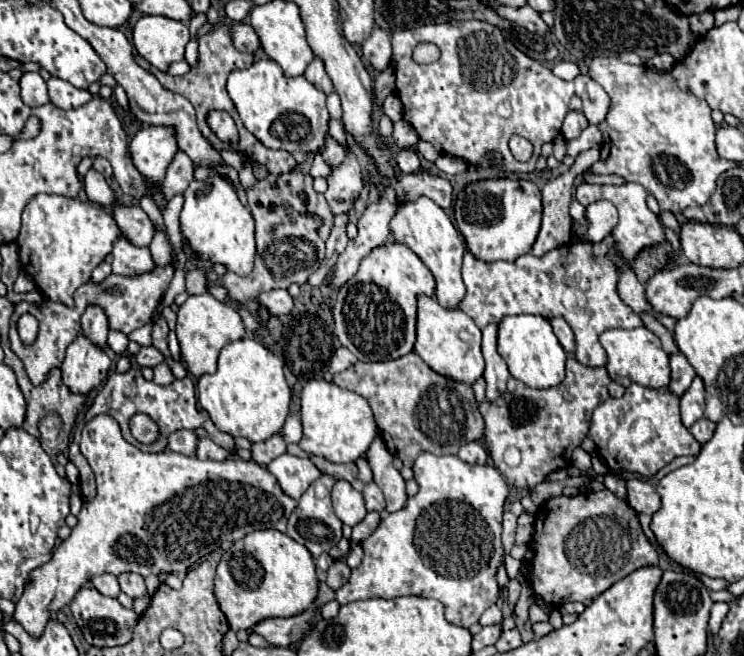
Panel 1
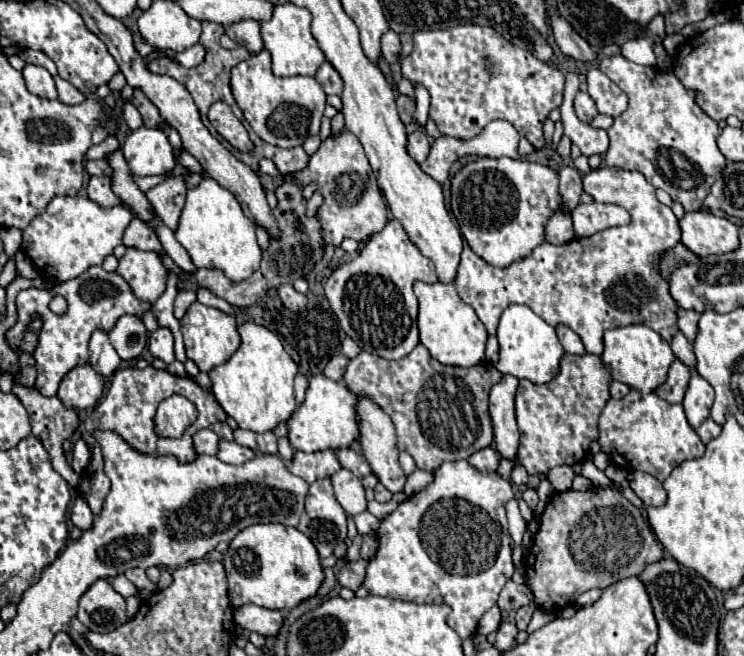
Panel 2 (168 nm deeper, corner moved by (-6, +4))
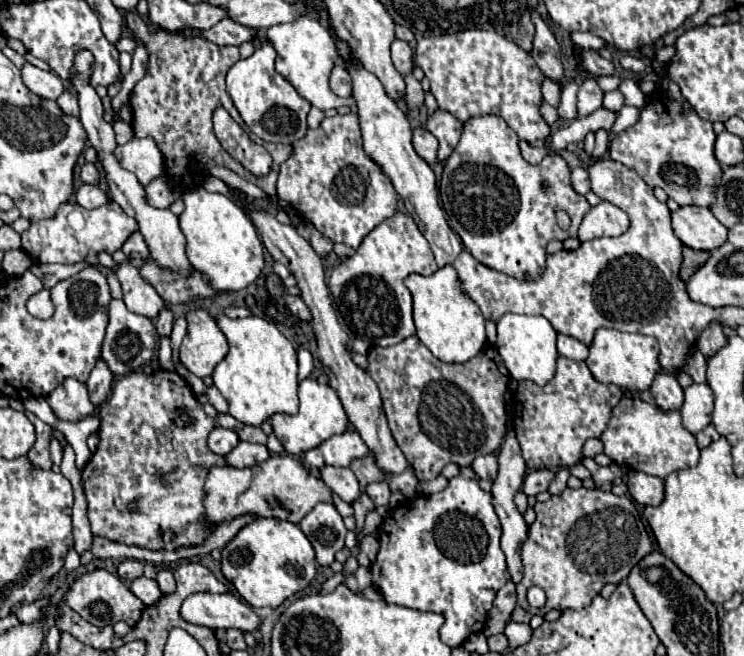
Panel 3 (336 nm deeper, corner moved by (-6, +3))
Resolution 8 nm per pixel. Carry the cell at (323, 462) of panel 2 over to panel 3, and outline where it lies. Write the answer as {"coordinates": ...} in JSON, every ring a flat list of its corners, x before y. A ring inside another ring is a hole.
{"coordinates":[[345,430,343,434,331,436,317,448,305,452,305,464,311,468,323,468,325,464,333,466,349,466,357,458,375,456,371,448,361,440,359,432]]}

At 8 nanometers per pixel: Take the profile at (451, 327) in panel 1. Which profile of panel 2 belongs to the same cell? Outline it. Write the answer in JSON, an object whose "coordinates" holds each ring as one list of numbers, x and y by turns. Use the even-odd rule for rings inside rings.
{"coordinates":[[421,283,413,285,419,299,419,335,421,343,429,349,431,357,443,365,455,367,475,367,485,361,485,343,487,331,479,321,477,313,459,299,453,283]]}

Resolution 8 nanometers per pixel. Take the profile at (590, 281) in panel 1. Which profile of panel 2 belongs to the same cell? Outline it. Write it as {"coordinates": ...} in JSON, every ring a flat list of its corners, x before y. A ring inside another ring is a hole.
{"coordinates":[[601,167,593,169,583,177,583,191,589,193,595,201,609,201,619,207,625,207,627,213,631,215,629,225,625,227,613,227,599,231,587,239,573,239,563,245,551,245,551,243,541,243,529,257,519,259,511,263,509,267,493,267,485,263,479,255,471,251,469,245,463,247,461,253,461,263,457,269,457,279,455,287,459,297,471,305,485,325,487,333,493,335,499,323,501,313,505,311,507,305,519,303,531,307,541,319,545,319,551,325,567,325,571,327,585,345,587,353,601,355,603,353,603,333,607,329,623,327,623,325,633,325,633,323,643,323,657,331,665,341,671,341,671,337,677,333,677,303,669,295,669,283,659,275,659,257,675,247,681,241,681,229,679,221,673,215,673,211,665,205,661,205,655,197,655,187,647,183,643,175,637,171,623,171,623,169,613,169,613,167]]}

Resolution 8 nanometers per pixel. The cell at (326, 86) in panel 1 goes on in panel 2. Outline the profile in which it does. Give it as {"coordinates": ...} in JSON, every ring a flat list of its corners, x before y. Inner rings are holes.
{"coordinates":[[325,61,325,63,319,67,315,79,321,83,321,87,323,87,323,91,325,91,327,95,341,95,341,91,343,91,343,81,341,81,339,73,333,69,331,63]]}

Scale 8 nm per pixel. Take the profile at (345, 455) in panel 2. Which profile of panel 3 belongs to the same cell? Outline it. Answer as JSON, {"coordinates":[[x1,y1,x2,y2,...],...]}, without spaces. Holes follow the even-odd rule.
{"coordinates":[[371,456,361,458,361,460,355,460,349,468,355,472,355,476,357,476,357,480,361,482,363,488,367,484,371,484,371,482,381,482,385,478,383,476,383,470,375,464,375,460]]}

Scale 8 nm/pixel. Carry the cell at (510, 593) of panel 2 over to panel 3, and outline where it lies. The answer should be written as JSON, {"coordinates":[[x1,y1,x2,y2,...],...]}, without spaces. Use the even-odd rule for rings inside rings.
{"coordinates":[[507,582,495,596,495,602,493,602,493,608,491,608,491,622,487,622,487,628,483,630,483,634,485,636,501,634,505,630,515,606,517,606,515,584]]}

